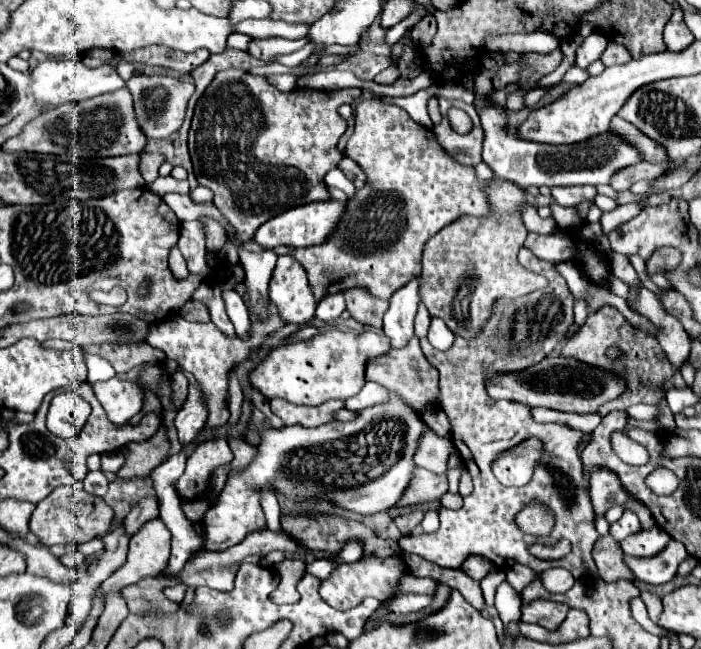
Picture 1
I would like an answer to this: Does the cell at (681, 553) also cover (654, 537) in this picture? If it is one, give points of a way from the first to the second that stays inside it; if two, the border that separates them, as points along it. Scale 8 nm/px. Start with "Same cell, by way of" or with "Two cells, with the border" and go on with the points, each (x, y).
Two cells, with the border (624, 554), (639, 558), (656, 557), (672, 539)

